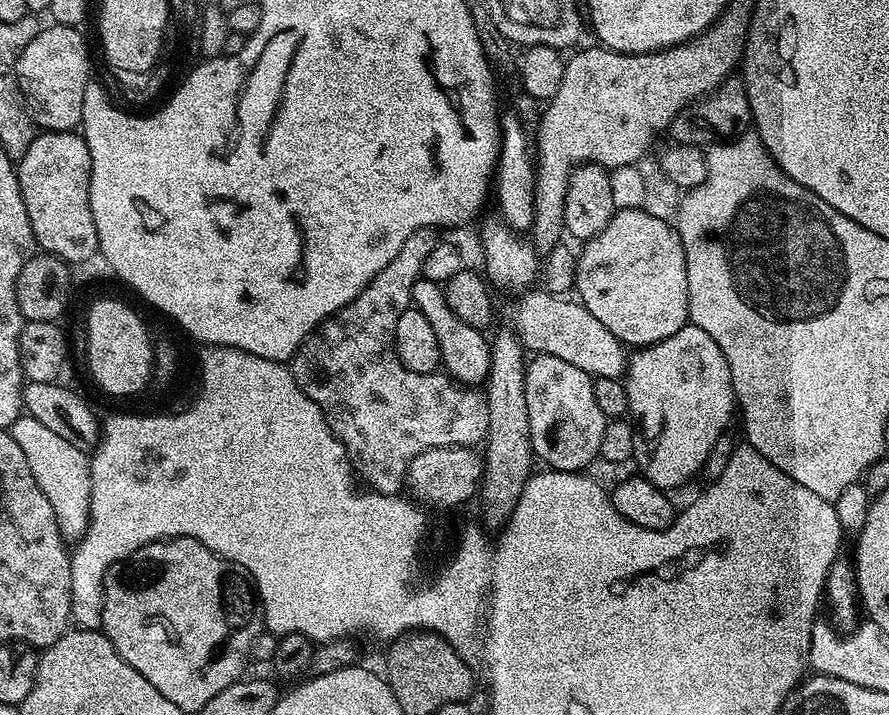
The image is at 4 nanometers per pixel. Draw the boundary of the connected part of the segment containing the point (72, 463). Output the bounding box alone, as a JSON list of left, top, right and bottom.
[11,414,92,542]

